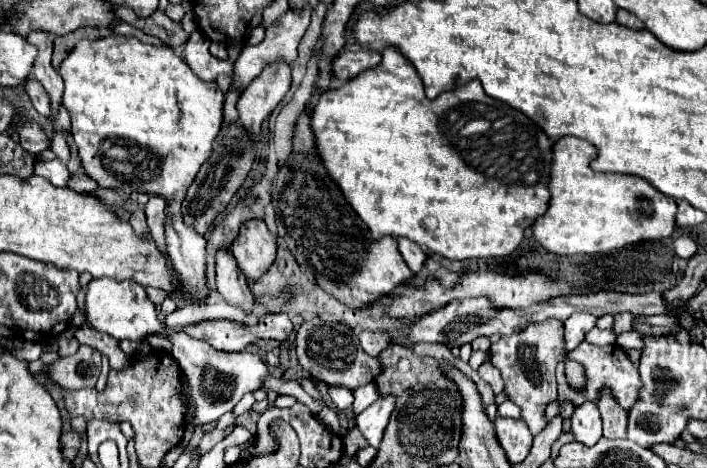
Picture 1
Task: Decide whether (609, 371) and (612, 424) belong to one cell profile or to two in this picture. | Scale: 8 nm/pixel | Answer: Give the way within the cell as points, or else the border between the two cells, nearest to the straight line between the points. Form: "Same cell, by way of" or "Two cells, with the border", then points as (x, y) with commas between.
Two cells, with the border (596, 404), (600, 402), (603, 395), (607, 392), (614, 399), (614, 402), (628, 414)

